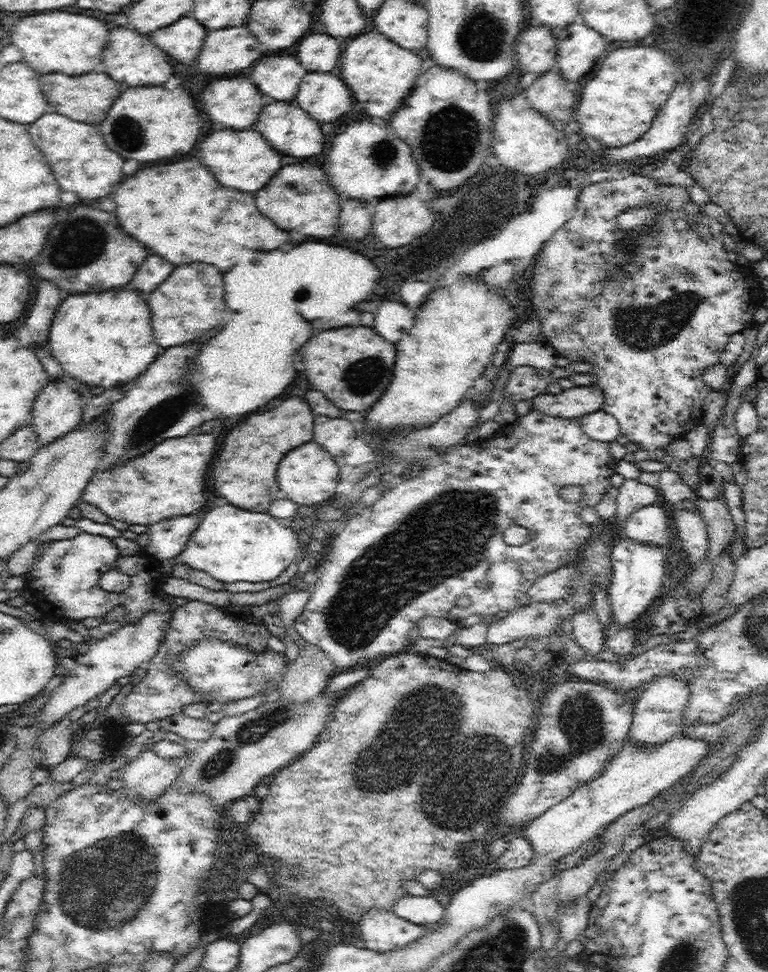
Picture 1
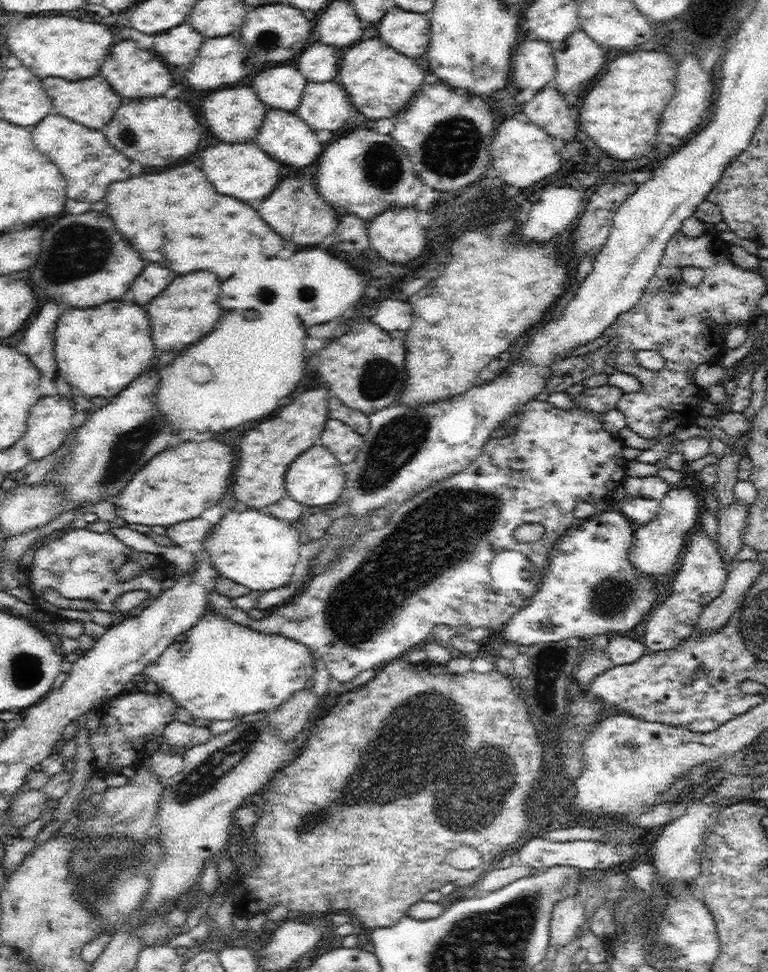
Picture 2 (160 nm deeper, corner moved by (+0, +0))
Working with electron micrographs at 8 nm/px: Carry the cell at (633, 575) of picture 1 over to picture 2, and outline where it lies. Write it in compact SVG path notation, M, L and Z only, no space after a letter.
M690 488L670 489L660 501L658 516L647 527L636 527L636 543L628 553L630 563L645 576L658 578L670 572L684 546L685 534L700 522L703 509L704 489L690 491Z

